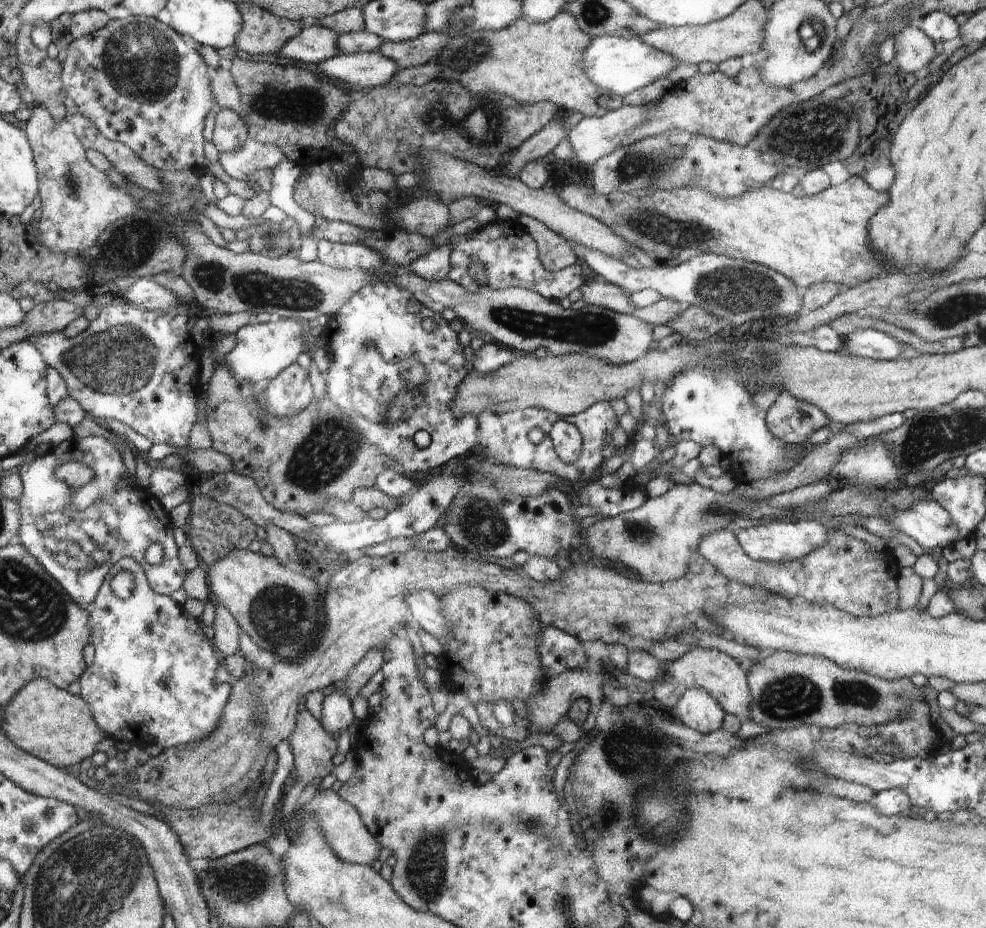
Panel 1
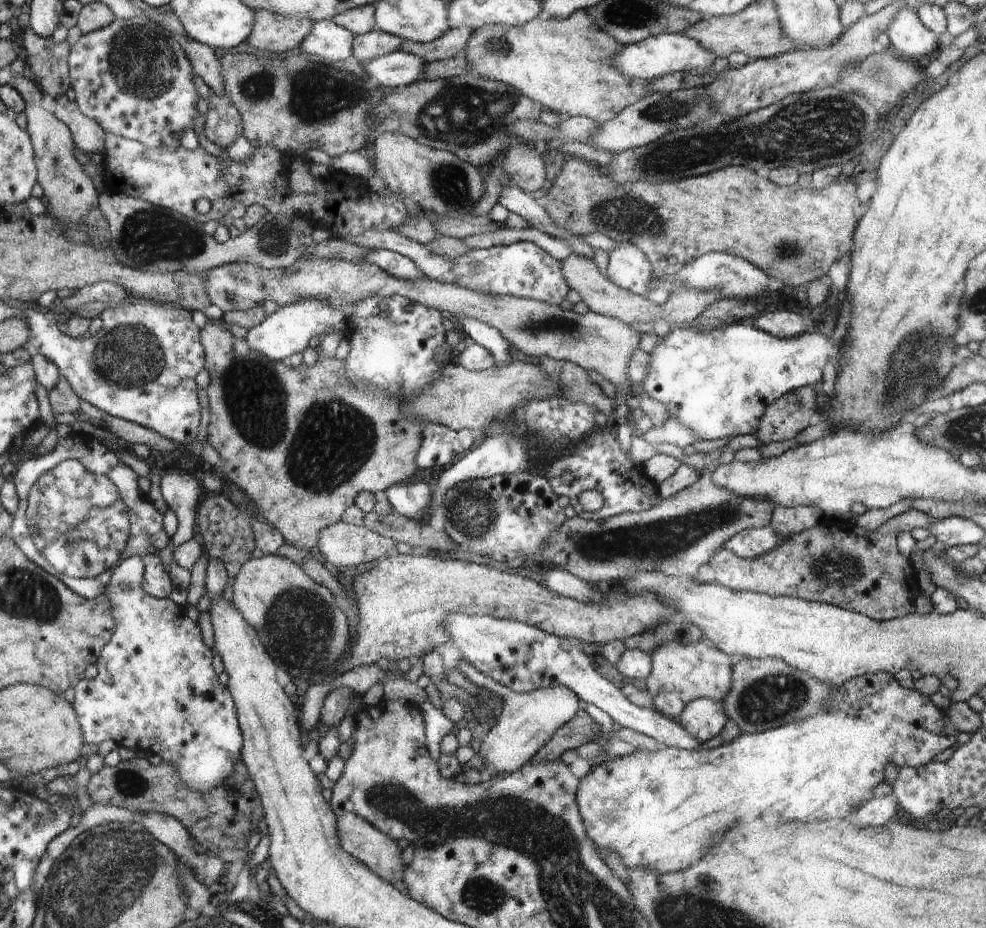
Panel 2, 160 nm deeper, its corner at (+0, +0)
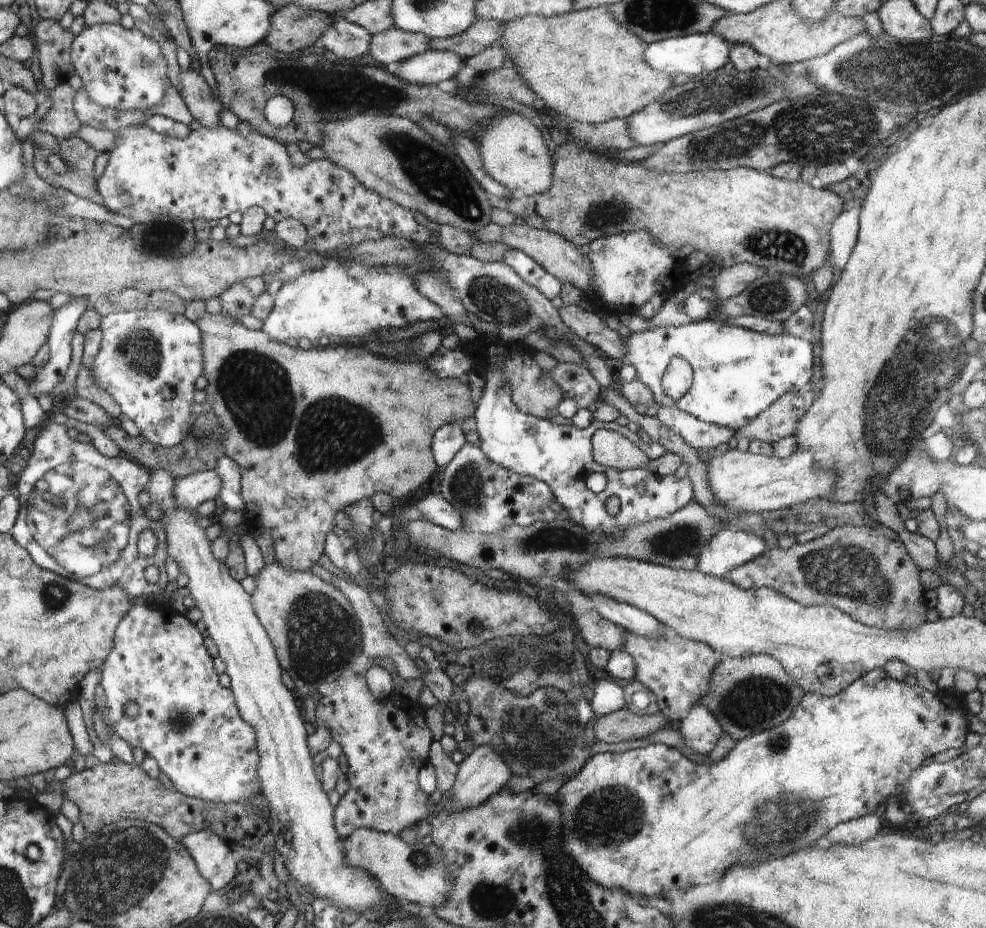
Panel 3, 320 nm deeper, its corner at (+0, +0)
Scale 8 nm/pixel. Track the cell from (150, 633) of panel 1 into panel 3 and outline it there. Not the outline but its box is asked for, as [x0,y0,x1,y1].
[94,601,273,831]

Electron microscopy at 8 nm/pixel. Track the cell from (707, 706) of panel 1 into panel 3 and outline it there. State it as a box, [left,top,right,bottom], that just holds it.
[680,703,723,754]

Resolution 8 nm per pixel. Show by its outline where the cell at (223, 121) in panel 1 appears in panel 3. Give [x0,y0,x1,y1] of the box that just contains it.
[180,67,223,126]

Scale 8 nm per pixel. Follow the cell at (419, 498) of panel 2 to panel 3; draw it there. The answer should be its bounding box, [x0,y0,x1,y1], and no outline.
[414,494,464,531]

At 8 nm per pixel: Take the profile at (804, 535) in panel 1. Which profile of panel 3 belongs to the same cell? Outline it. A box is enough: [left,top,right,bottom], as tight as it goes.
[696,527,764,579]

